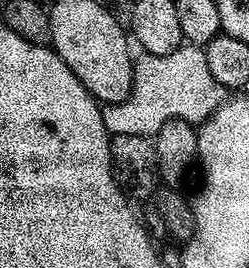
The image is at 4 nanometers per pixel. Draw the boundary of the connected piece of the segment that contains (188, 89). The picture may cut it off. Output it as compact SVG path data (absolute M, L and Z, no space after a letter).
M183 46L167 56L139 57L134 60L134 89L130 97L122 104L107 104L102 108L106 130L111 134L150 138L169 120L187 120L198 126L227 99L227 89L208 70L201 47Z

